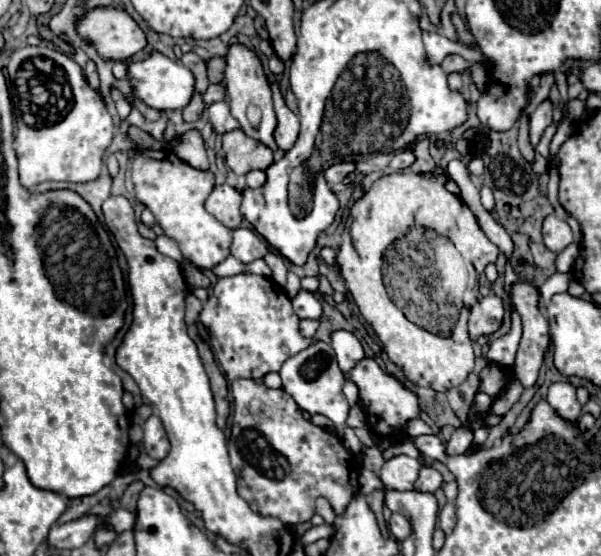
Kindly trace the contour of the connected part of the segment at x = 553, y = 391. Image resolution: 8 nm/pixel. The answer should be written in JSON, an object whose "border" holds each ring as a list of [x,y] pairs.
{"border":[[[554,383],[548,389],[548,403],[556,409],[556,415],[574,423],[582,415],[582,407],[576,401],[576,389],[570,383]]]}

